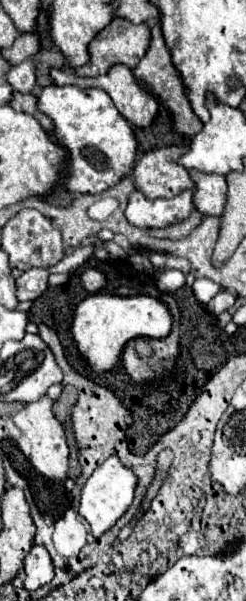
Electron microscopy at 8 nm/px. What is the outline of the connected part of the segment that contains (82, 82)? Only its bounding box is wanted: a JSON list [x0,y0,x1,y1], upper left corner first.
[50,65,160,127]

